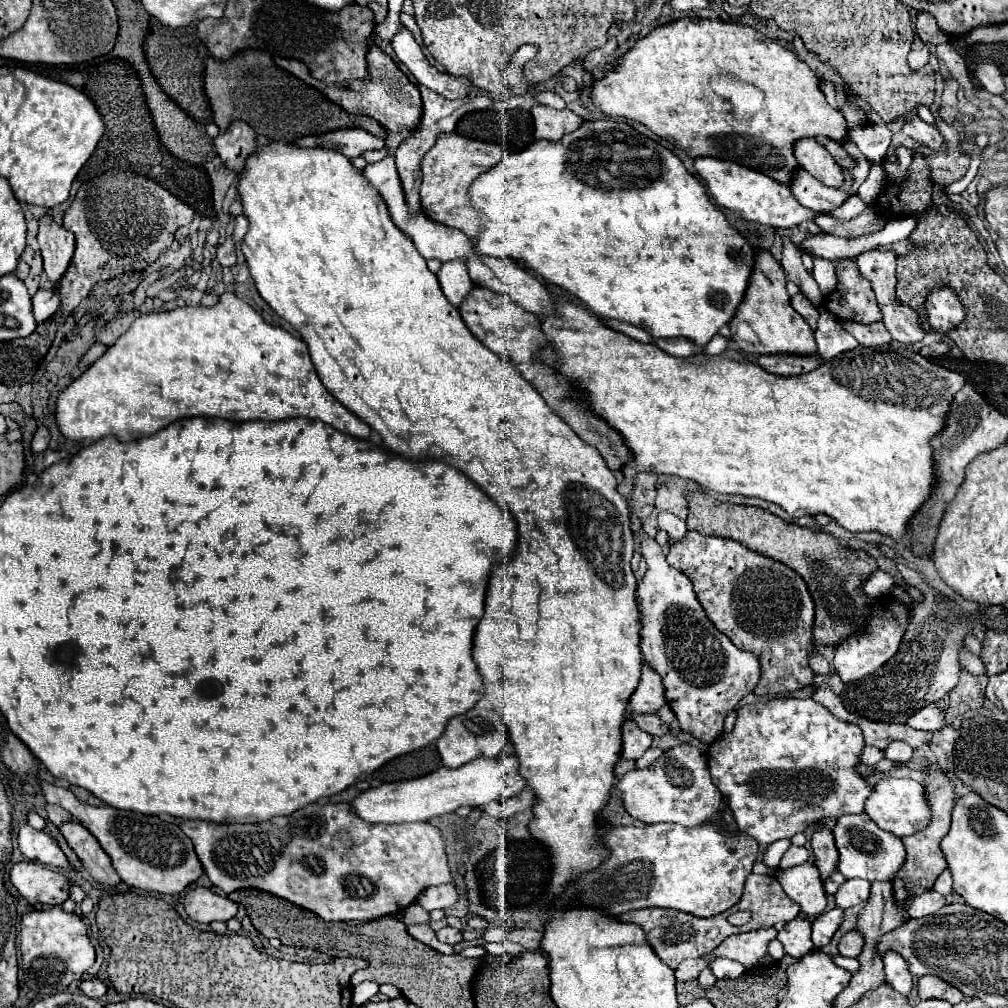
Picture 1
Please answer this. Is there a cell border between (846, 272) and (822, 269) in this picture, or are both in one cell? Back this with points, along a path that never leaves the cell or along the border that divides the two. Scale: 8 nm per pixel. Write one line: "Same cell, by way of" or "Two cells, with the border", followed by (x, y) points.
Two cells, with the border (824, 295), (830, 294), (837, 285), (835, 264)

